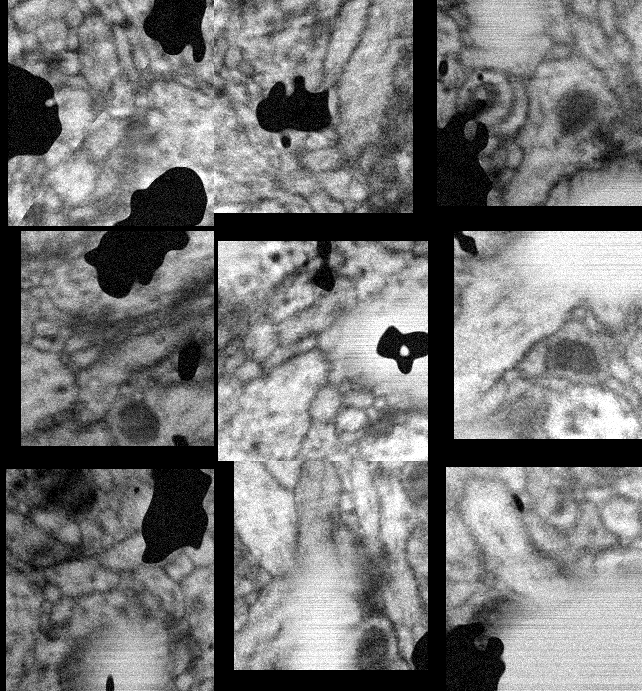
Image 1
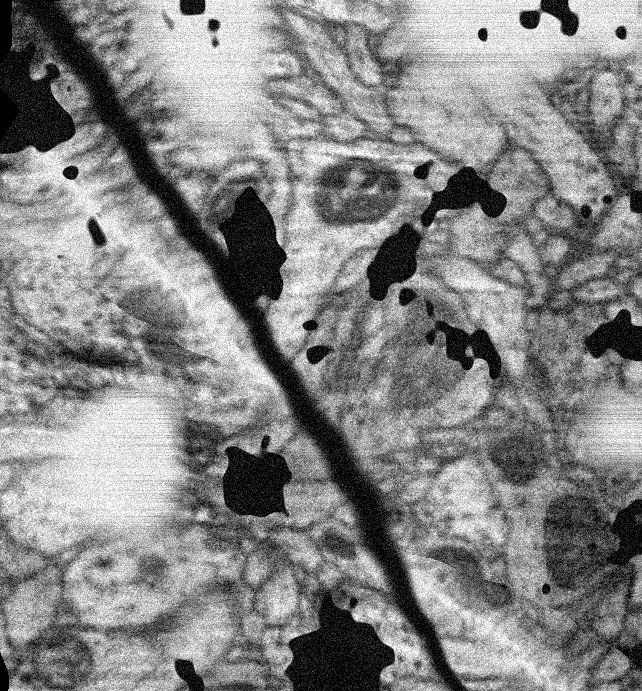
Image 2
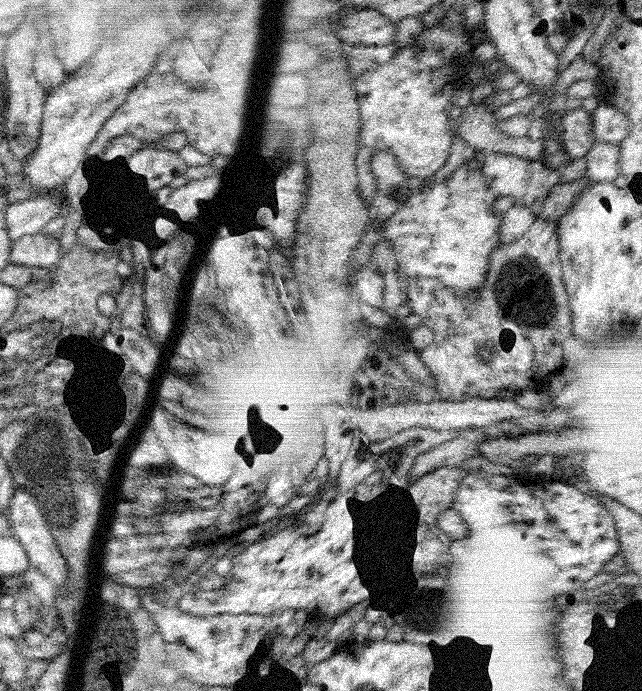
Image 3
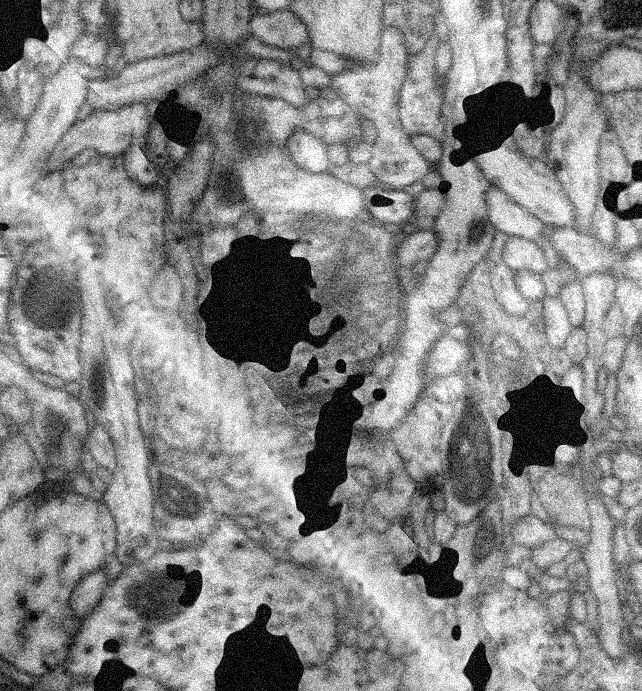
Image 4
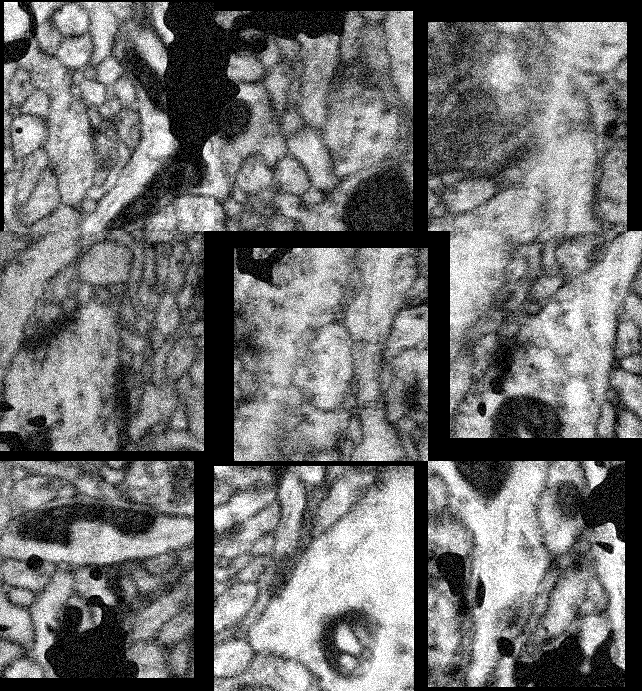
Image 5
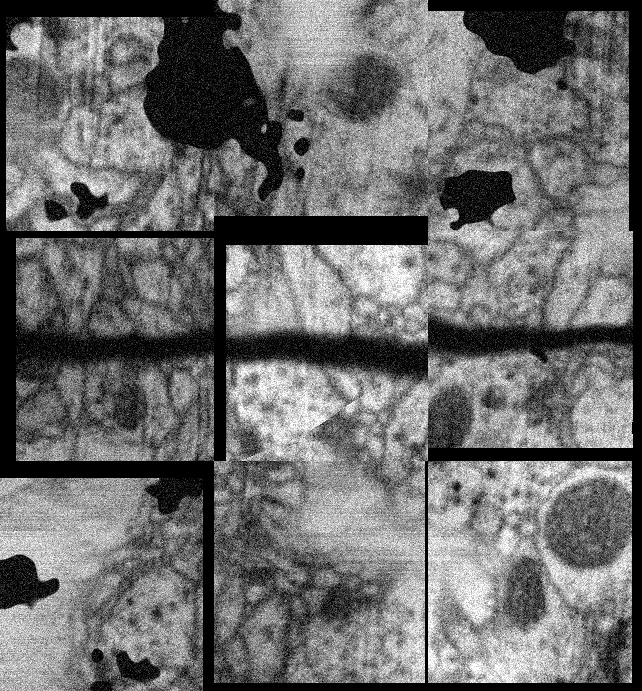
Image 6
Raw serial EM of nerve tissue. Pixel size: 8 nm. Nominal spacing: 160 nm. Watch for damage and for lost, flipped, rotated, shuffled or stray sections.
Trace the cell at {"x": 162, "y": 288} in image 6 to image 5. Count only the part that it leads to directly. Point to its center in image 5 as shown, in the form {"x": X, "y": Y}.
{"x": 147, "y": 672}

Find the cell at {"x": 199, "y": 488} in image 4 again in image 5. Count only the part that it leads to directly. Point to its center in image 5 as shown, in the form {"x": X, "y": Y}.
{"x": 236, "y": 68}

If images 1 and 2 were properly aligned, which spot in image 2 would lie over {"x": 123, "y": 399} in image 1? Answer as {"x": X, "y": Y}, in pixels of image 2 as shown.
{"x": 211, "y": 510}

